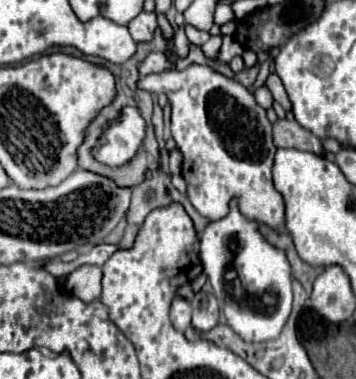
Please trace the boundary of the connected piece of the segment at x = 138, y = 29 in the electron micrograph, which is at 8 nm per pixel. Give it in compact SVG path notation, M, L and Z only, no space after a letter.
M141 12L127 24L127 28L129 28L129 34L133 36L135 42L147 42L153 38L153 32L157 28L157 16L153 12L151 14Z

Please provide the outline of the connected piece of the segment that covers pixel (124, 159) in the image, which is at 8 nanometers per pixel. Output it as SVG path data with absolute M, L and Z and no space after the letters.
M125 106L121 114L107 122L101 132L101 144L93 152L101 164L119 168L129 164L147 136L147 122L137 106Z

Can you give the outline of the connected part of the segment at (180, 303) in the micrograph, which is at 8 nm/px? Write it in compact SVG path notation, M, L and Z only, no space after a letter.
M175 298L171 304L171 322L175 330L183 332L191 324L191 304L185 298Z

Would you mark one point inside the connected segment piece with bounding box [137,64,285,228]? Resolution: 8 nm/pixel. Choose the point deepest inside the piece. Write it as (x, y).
(225, 137)

